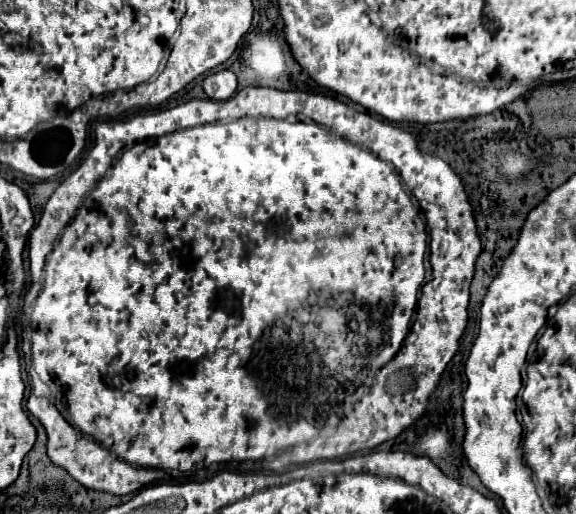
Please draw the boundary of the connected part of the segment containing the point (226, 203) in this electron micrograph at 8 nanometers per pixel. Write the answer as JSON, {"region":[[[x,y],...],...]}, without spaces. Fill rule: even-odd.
{"region":[[[248,86],[248,88],[242,88],[240,92],[236,92],[226,102],[216,102],[216,100],[208,100],[208,98],[190,100],[190,102],[180,104],[176,108],[149,114],[136,114],[127,120],[116,119],[98,122],[94,148],[88,152],[88,156],[80,164],[80,168],[76,172],[72,172],[54,190],[54,194],[50,196],[50,200],[44,206],[40,222],[34,226],[34,230],[30,232],[30,238],[28,238],[31,283],[23,296],[24,314],[21,321],[23,328],[20,335],[26,371],[31,375],[29,380],[32,396],[28,398],[26,408],[46,428],[48,456],[56,466],[62,466],[82,486],[92,488],[92,490],[110,492],[116,496],[126,496],[126,494],[138,492],[140,488],[148,486],[152,482],[164,480],[166,472],[162,472],[162,470],[188,472],[188,470],[198,470],[198,468],[204,468],[204,466],[210,466],[216,462],[264,460],[264,458],[272,456],[272,454],[264,454],[266,450],[282,448],[282,446],[268,446],[270,426],[274,426],[274,424],[276,426],[292,426],[292,424],[298,424],[304,420],[304,422],[312,424],[316,430],[320,430],[320,434],[330,432],[336,426],[338,428],[336,428],[336,434],[332,434],[328,438],[316,438],[310,444],[296,446],[288,452],[274,456],[276,466],[274,466],[272,458],[260,462],[258,466],[262,466],[264,470],[286,470],[292,464],[306,464],[306,462],[314,462],[314,460],[336,460],[336,458],[360,452],[360,450],[376,448],[378,444],[400,436],[406,428],[410,428],[416,420],[420,420],[424,416],[432,392],[438,388],[448,362],[458,352],[458,346],[460,346],[458,340],[464,334],[466,324],[468,324],[468,300],[470,300],[470,282],[474,276],[474,264],[476,264],[476,258],[481,250],[482,244],[480,236],[478,236],[476,220],[472,214],[472,206],[470,206],[468,194],[466,194],[464,184],[458,178],[458,174],[442,158],[438,158],[434,154],[420,152],[412,134],[408,134],[400,128],[394,128],[390,124],[384,124],[382,120],[378,120],[370,114],[356,112],[354,108],[342,104],[340,100],[326,98],[320,94],[308,94],[308,92],[284,92],[284,90],[276,90],[276,88]],[[288,116],[296,116],[300,120],[314,120],[318,124],[276,120],[276,118],[288,118]],[[126,144],[134,144],[134,146],[128,148],[112,164],[112,156],[116,156]],[[402,180],[406,182],[410,192],[416,196],[422,212],[414,204],[410,192],[404,188]],[[426,224],[430,228],[430,262],[432,262],[434,278],[432,278],[432,282],[428,282],[424,286],[422,296],[418,300],[418,292],[422,288],[424,274],[426,274],[426,268],[424,268],[424,256],[426,256],[426,248],[428,248]],[[76,428],[80,432],[86,432],[86,436],[90,436],[92,440],[98,440],[98,444],[84,438]]]}

